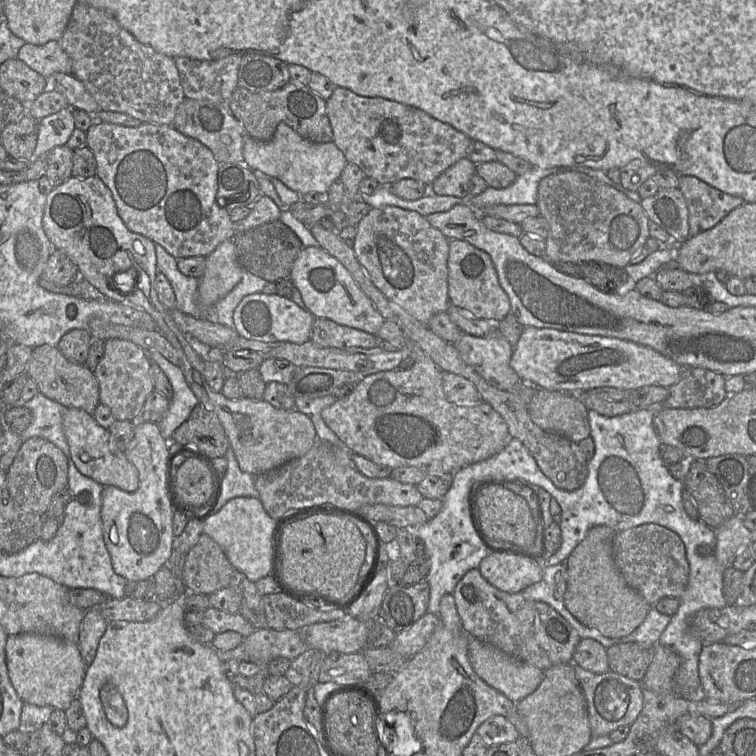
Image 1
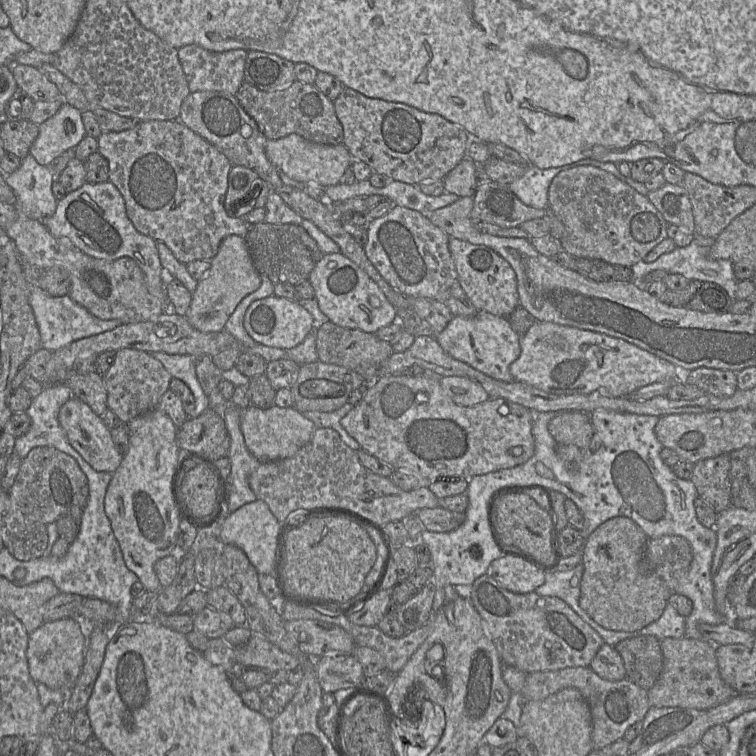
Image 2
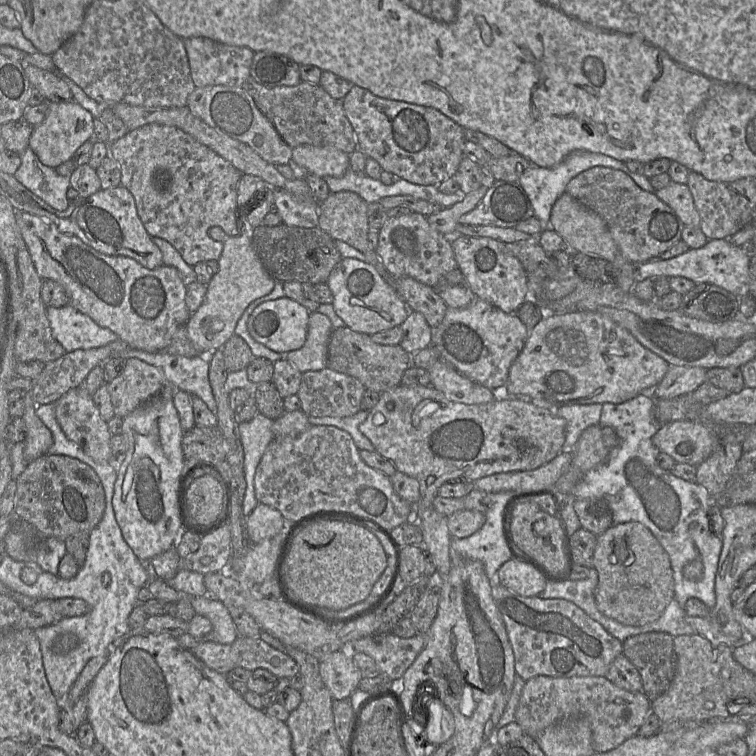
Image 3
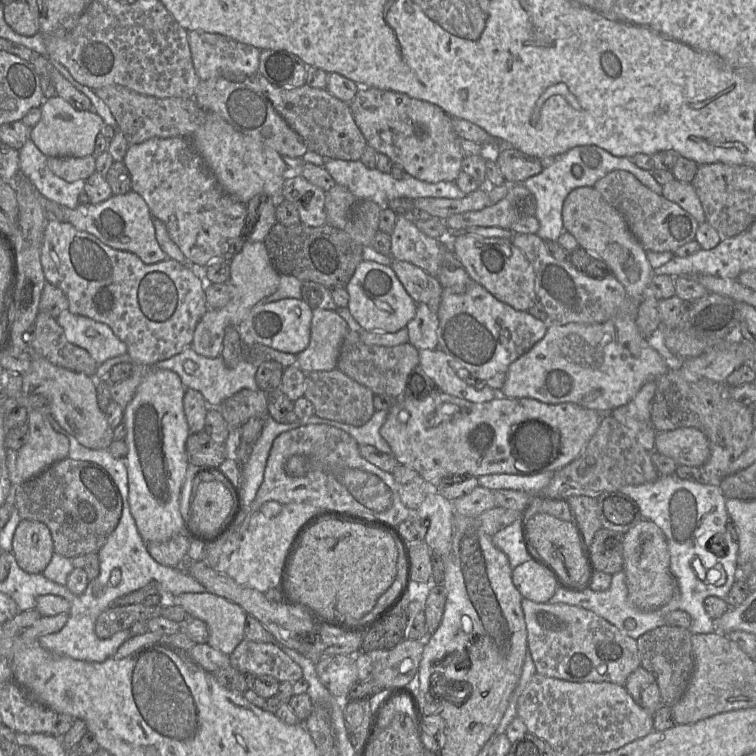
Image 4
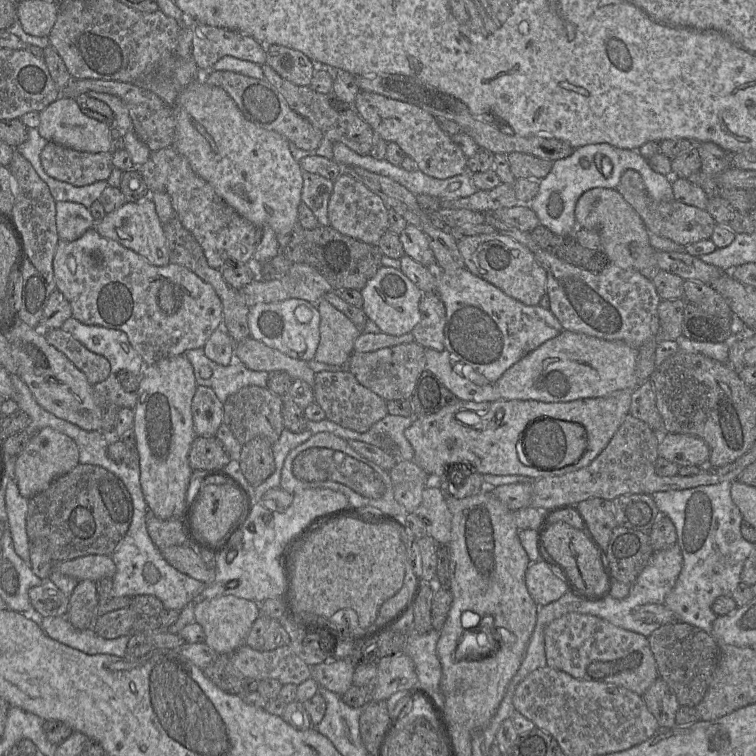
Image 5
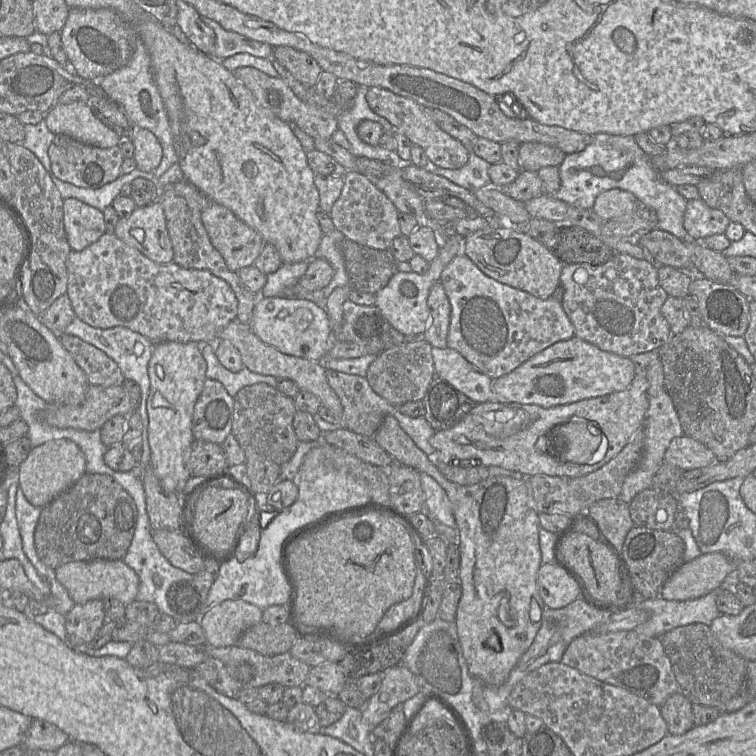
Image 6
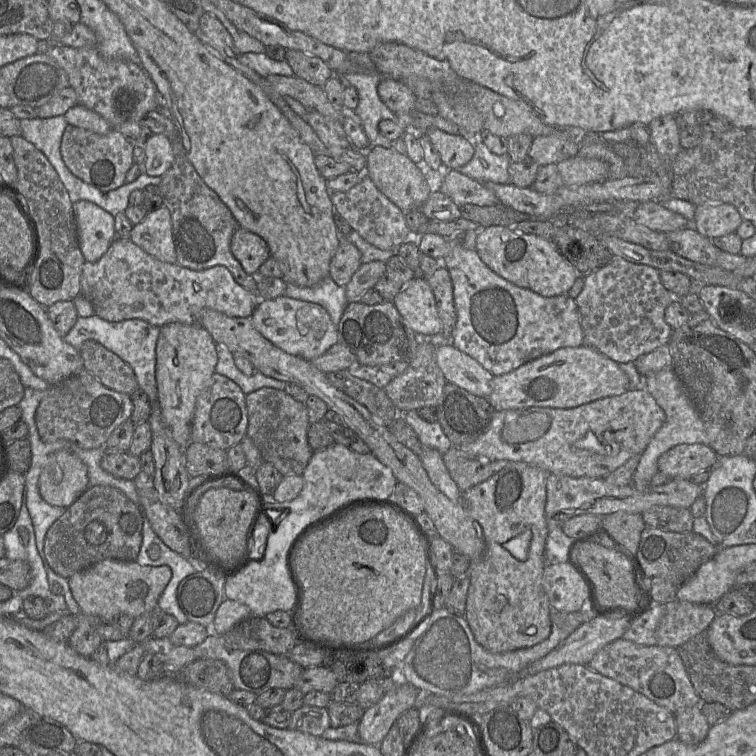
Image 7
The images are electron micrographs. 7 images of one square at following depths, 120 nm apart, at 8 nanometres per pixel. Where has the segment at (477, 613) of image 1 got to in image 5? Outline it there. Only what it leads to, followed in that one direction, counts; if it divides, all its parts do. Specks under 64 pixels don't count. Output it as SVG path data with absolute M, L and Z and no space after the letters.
M571 612L553 620L544 630L544 644L547 666L580 680L614 684L642 696L659 677L648 637L594 615Z

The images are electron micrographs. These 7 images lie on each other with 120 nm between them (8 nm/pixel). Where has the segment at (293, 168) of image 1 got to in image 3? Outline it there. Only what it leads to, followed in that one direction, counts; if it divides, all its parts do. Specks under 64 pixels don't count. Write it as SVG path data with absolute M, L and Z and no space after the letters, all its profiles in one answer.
M297 146L292 150L291 161L322 178L340 177L349 169L349 154L332 146Z

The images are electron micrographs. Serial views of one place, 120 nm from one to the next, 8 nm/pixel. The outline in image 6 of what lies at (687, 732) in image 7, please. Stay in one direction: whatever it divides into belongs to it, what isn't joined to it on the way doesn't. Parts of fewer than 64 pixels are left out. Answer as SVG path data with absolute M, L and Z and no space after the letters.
M681 693L671 695L660 707L668 733L681 735L693 728L692 703Z

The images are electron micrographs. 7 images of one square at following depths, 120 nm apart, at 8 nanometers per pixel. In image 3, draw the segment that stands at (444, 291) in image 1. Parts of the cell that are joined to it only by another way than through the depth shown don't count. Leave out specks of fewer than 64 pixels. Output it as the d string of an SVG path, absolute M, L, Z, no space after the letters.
M415 212L385 221L379 229L375 253L394 278L410 277L434 288L442 276L458 268L449 237L434 230L424 215Z

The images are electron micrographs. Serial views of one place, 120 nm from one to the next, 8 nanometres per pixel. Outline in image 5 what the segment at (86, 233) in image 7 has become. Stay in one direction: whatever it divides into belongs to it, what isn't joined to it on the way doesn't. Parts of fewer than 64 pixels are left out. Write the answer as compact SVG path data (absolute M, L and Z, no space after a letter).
M57 201L55 208L56 228L61 240L74 241L95 226L91 212L80 203Z

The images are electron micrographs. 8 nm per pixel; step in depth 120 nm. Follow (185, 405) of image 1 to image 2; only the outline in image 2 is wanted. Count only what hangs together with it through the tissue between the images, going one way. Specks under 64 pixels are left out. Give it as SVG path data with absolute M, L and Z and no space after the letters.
M154 352L150 354L164 366L172 377L183 381L191 390L195 400L195 409L190 414L189 418L196 418L209 408L208 397L203 391L196 376L195 365L196 359L199 357L171 355L163 352Z

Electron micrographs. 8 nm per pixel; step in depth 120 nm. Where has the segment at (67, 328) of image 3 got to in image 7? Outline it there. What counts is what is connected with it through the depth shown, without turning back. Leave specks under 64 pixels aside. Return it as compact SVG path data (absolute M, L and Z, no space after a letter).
M96 315L90 317L78 316L75 325L63 337L64 341L73 346L77 351L86 340L95 340L105 348L115 353L124 362L131 366L139 388L148 396L151 406L157 399L156 386L156 345L161 327L149 324L141 319L128 319L120 322L109 322Z

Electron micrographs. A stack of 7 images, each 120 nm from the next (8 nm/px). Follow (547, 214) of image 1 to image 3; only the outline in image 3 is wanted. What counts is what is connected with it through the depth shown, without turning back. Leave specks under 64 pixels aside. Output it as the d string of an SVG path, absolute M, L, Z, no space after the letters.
M594 166L580 172L569 181L565 193L604 219L623 256L635 264L645 263L671 248L681 240L686 227L655 193L641 189L629 175L610 167Z

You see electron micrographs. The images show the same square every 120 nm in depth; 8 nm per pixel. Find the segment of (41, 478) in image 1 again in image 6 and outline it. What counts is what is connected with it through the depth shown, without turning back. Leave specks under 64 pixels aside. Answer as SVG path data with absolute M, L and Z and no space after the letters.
M85 473L70 488L41 509L34 531L39 559L51 567L96 559L123 560L138 519L133 498L111 476Z

